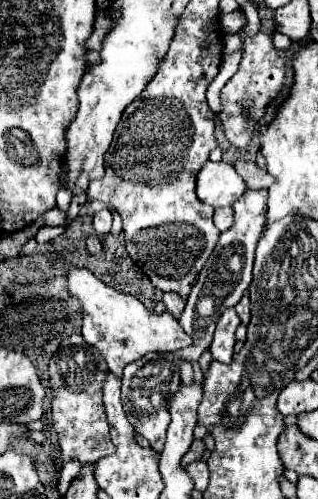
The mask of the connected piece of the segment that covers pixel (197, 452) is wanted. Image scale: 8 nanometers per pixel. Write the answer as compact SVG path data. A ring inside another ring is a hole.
M195 439L195 441L191 443L191 447L189 447L189 451L185 453L183 461L181 461L181 463L183 463L183 467L185 467L185 465L189 465L191 461L195 461L195 459L201 459L201 457L203 457L203 453L205 453L205 449L207 449L207 447L205 447L205 443L203 443L201 439Z

